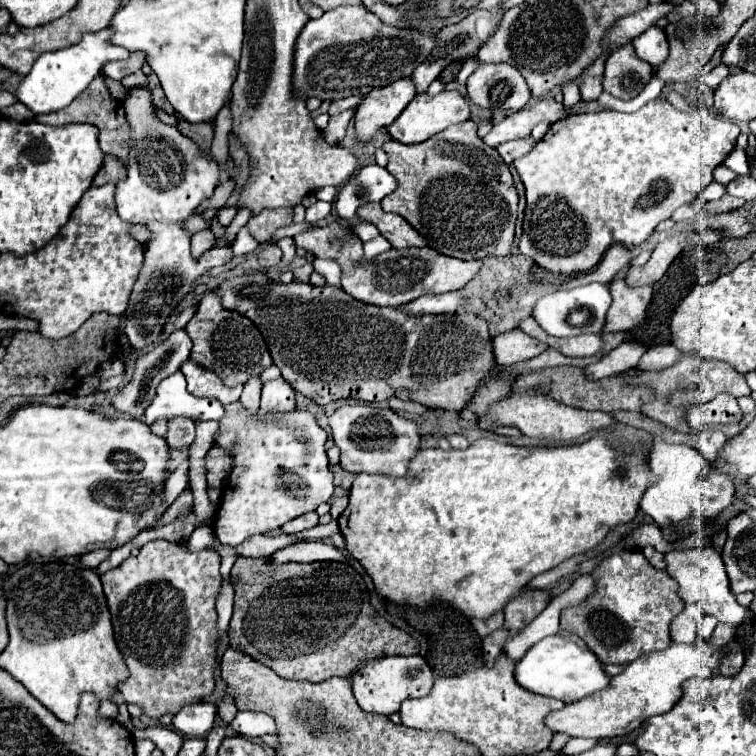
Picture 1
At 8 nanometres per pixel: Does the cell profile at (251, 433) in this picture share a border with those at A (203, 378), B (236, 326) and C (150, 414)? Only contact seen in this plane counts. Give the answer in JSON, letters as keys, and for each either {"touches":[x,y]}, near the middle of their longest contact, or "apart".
{"A":{"touches":[232,402]},"B":"apart","C":{"touches":[223,415]}}

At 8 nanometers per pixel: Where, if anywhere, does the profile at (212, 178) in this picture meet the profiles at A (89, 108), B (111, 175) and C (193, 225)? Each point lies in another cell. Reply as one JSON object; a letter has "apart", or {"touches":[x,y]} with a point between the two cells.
{"A":{"touches":[131,132]},"B":{"touches":[124,178]},"C":{"touches":[185,221]}}

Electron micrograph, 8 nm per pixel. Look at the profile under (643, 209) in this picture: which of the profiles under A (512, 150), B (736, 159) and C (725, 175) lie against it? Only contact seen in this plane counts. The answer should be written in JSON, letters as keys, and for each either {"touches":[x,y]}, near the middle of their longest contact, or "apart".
{"A":{"touches":[525,153]},"B":{"touches":[728,154]},"C":{"touches":[713,169]}}

